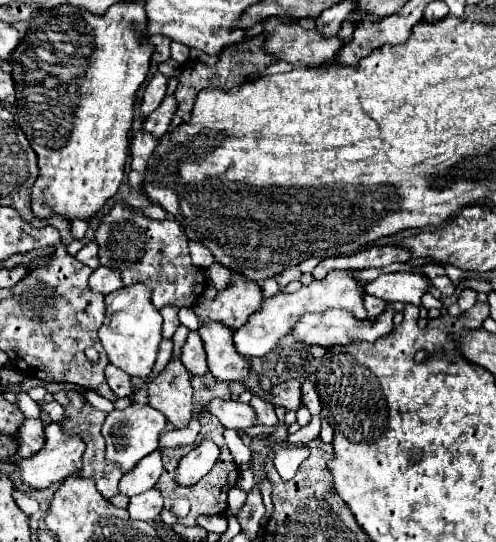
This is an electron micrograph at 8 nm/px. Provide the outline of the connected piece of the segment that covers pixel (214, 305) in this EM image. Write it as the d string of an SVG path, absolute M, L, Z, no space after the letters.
M241 274L231 276L231 284L217 292L213 300L197 302L195 312L199 322L217 320L236 331L263 304L263 290L257 282L247 282Z

